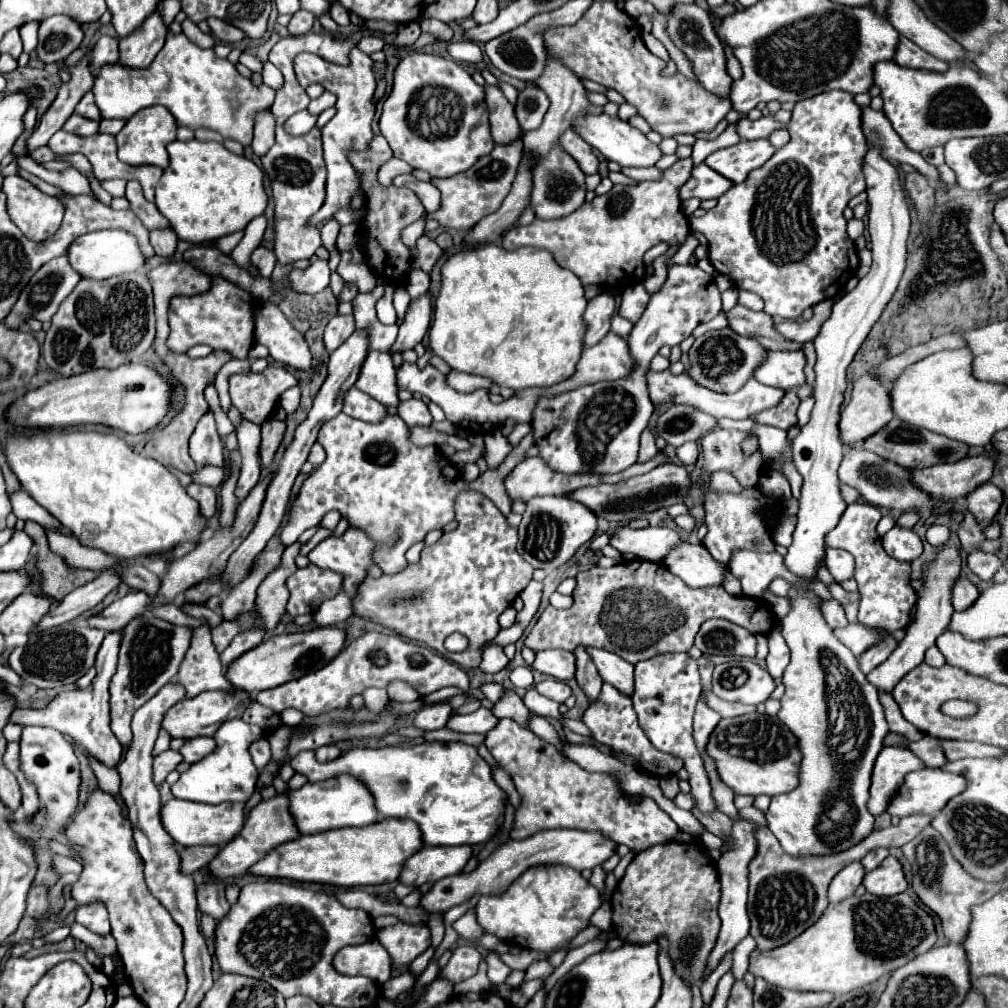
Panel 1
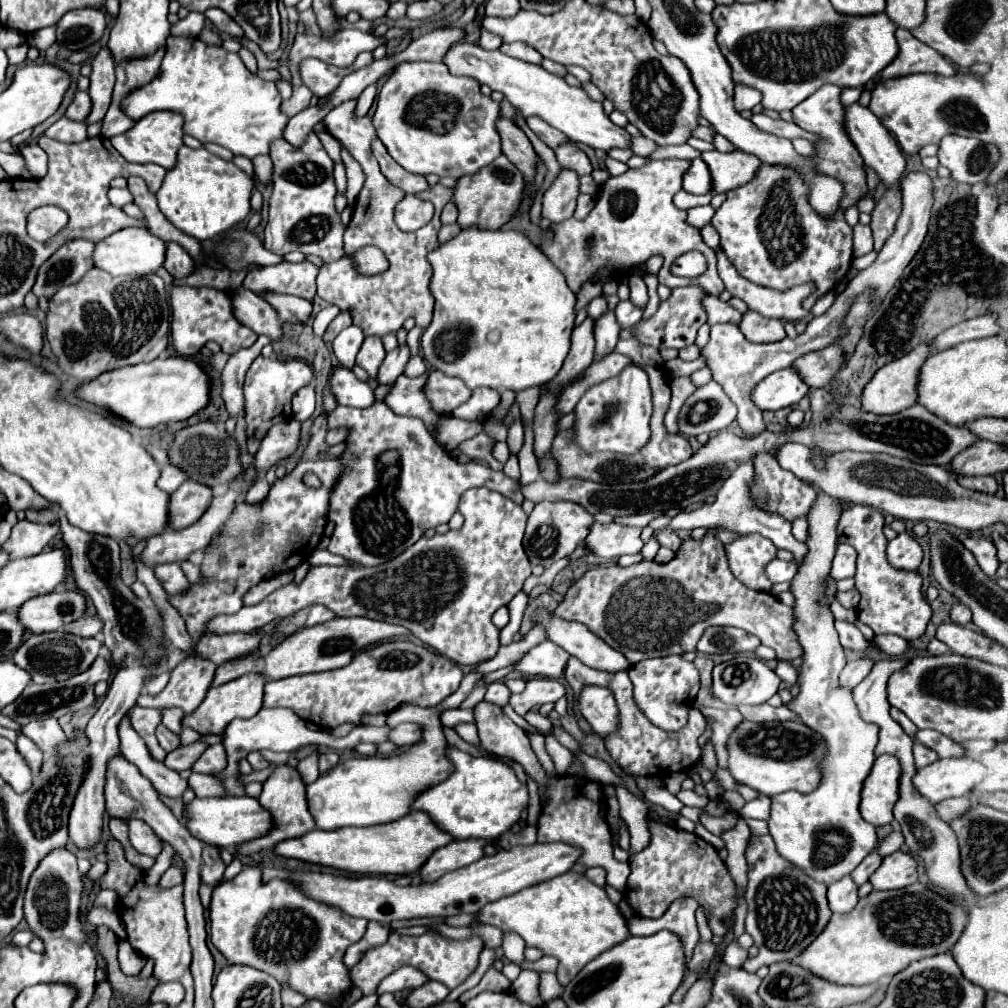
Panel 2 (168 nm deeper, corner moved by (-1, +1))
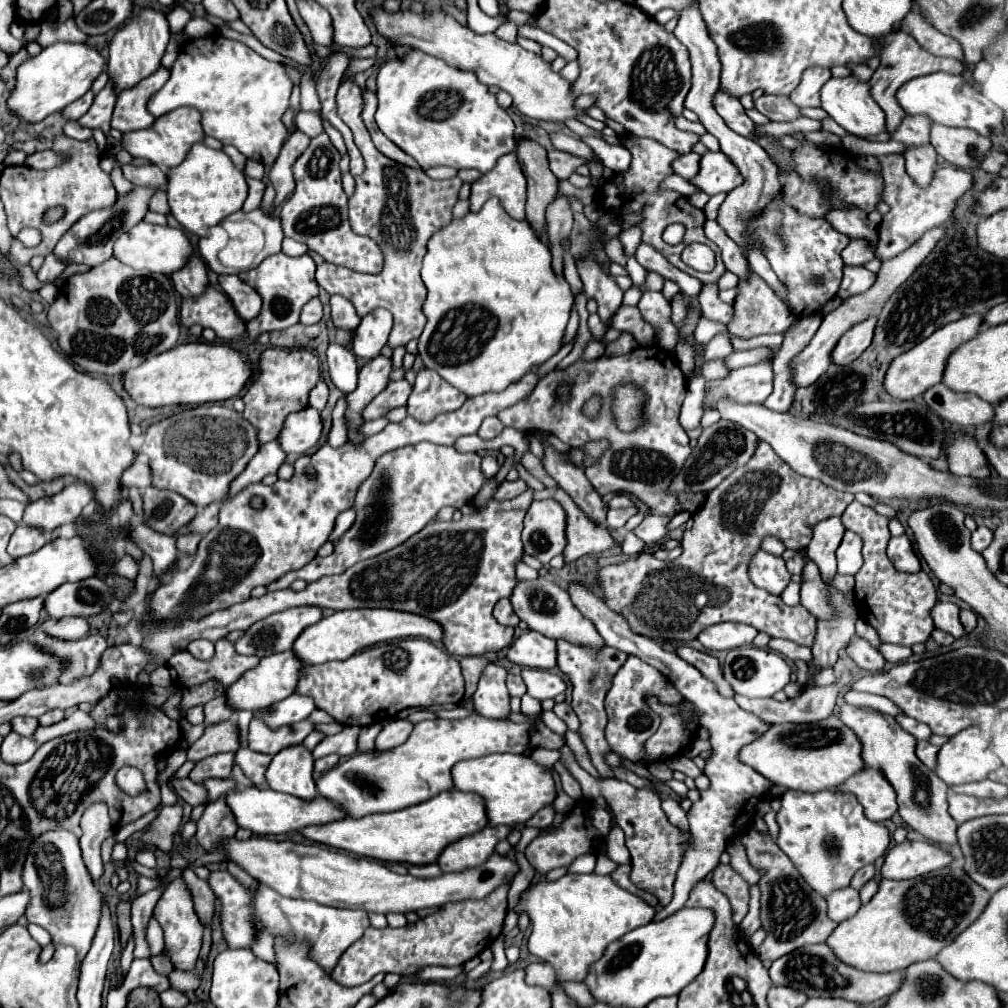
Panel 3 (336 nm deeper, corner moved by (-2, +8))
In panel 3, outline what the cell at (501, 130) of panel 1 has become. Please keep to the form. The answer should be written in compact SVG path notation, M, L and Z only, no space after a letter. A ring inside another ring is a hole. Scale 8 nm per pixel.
M521 137L515 153L527 179L527 221L539 235L545 227L545 209L557 197L557 179L549 169L547 151L539 143Z

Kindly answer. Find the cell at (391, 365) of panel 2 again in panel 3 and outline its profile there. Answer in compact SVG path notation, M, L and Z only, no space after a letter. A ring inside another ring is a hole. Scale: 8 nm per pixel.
M375 357L369 363L365 363L359 371L359 385L353 393L347 395L347 427L349 427L349 441L363 441L361 435L357 435L357 427L363 423L361 421L361 409L375 397L379 395L387 383L389 383L389 375L393 371L393 361L391 357Z

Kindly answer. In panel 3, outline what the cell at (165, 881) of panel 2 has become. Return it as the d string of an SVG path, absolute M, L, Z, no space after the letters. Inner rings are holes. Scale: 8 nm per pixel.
M167 883L161 885L161 887L155 887L151 891L147 891L145 895L137 897L133 901L133 931L135 931L135 957L149 957L149 947L147 947L147 941L145 941L145 931L147 931L147 921L153 913L153 907L155 907L155 901L163 895Z

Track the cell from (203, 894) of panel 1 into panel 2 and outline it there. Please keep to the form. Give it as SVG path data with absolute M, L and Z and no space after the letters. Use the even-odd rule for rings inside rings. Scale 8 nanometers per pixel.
M204 844L204 852L202 852L202 872L200 872L200 876L202 876L202 882L206 882L210 886L218 886L222 882L222 878L224 878L226 864L222 862L220 852L222 852L222 848Z

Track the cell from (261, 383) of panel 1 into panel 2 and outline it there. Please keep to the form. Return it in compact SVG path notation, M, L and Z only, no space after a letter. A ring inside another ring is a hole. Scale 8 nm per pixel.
M258 356L252 362L244 382L244 420L248 422L248 452L256 456L256 448L260 448L260 436L264 436L264 432L268 432L272 424L292 418L292 396L302 386L310 384L312 378L312 368L302 360Z

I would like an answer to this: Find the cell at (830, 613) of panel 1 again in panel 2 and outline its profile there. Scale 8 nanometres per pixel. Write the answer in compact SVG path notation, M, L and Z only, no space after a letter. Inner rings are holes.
M836 620L836 630L840 634L840 644L846 650L854 650L854 652L866 652L868 650L868 640L862 636L862 632L842 620Z

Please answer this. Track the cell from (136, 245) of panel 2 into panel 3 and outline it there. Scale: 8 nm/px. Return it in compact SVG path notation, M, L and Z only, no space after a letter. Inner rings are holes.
M137 223L133 229L119 235L113 247L113 257L133 269L149 269L155 273L169 275L173 269L181 269L185 265L185 257L193 253L189 239L181 229L173 229L169 225L151 225L151 223Z

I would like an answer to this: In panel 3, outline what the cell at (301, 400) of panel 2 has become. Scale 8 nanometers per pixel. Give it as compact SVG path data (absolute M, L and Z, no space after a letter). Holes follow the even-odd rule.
M321 379L321 381L309 391L309 407L321 411L321 409L325 407L325 403L327 403L327 397L329 397L329 389L327 389L325 381Z

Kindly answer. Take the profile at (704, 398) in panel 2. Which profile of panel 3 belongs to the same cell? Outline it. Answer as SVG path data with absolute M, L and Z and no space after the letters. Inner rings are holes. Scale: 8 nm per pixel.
M759 363L751 367L733 369L727 377L707 381L703 411L715 409L715 403L721 399L745 403L763 403L773 391L773 373L771 363Z

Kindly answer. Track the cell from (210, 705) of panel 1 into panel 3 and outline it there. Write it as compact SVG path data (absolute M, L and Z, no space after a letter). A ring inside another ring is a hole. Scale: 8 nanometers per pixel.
M283 651L283 653L273 653L269 657L263 657L259 661L257 667L245 671L235 683L231 683L225 689L225 699L227 705L233 707L235 711L253 711L253 709L261 709L261 707L269 707L273 705L273 701L281 701L287 695L293 693L293 685L297 685L297 673L301 669L301 661L295 661L293 651Z

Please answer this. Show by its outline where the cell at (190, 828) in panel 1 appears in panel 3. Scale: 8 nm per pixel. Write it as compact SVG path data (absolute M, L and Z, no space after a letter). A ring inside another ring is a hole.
M243 787L225 797L237 827L249 829L253 835L279 835L289 831L299 831L309 825L325 825L337 819L343 819L345 813L337 809L331 801L325 801L323 797L317 797L313 801L297 801L297 797L289 797L285 793L277 793L271 789L253 789Z

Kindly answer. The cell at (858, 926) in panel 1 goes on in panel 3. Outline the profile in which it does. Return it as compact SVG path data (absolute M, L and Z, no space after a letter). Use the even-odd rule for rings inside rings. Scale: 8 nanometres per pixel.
M957 859L943 869L915 879L881 879L873 899L861 905L853 917L841 921L825 943L839 961L867 973L907 969L915 961L937 957L943 947L953 943L981 915L981 909L991 897L963 873L961 863Z

